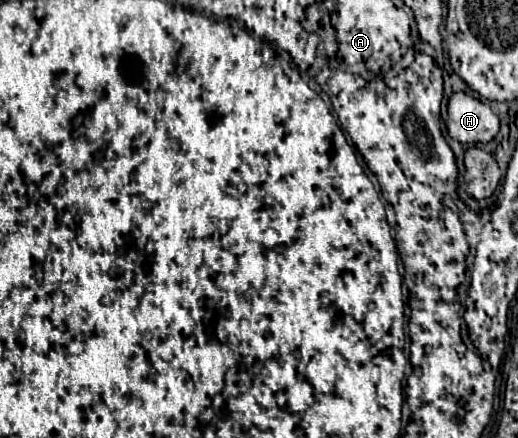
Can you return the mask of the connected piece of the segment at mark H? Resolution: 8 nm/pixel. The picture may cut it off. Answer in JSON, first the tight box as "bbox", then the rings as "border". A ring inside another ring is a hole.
{"bbox":[446,92,500,144],"border":[[[456,92],[448,102],[446,128],[454,140],[464,144],[478,144],[490,142],[498,134],[500,120],[488,104],[470,94]]]}

